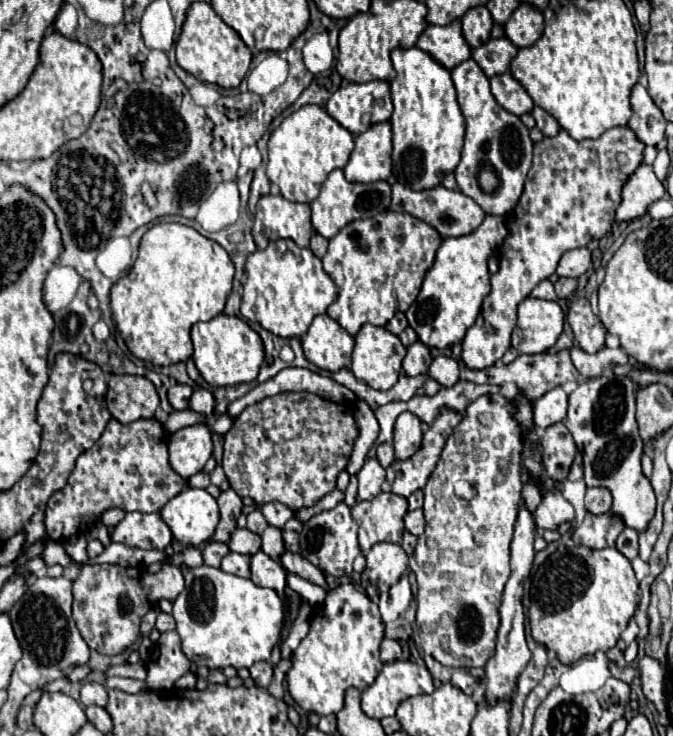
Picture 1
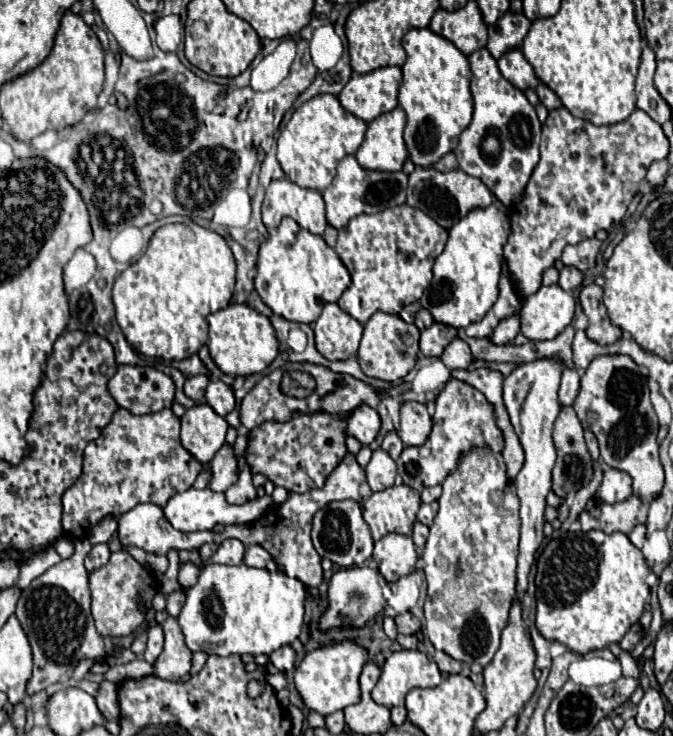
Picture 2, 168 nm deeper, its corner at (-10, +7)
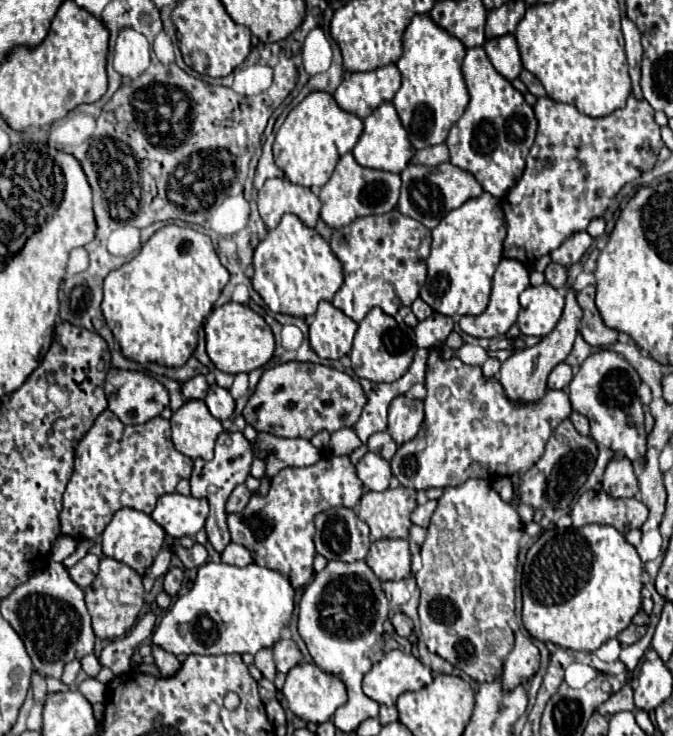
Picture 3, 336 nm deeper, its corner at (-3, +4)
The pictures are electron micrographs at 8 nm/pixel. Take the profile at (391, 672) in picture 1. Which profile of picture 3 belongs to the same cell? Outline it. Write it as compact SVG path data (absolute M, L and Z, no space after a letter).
M388 651L364 677L364 693L376 703L392 707L402 693L418 691L430 683L430 667L422 665L414 655Z

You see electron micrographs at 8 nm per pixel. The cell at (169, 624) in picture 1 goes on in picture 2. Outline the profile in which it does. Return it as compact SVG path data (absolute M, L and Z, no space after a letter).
M183 590L171 592L167 596L167 612L169 612L169 616L177 616L181 612L183 604L185 604L185 592Z

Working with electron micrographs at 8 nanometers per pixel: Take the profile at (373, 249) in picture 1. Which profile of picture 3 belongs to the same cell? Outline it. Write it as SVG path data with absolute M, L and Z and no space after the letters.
M398 209L384 215L360 217L334 229L330 249L344 265L344 285L336 293L332 305L356 323L360 323L372 307L380 307L386 315L396 315L400 307L408 307L418 299L418 291L426 281L430 245L432 233Z

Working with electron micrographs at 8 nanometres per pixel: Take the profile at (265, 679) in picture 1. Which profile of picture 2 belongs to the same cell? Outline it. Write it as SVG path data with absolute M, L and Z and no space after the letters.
M283 646L283 648L275 650L275 652L271 652L269 658L271 658L271 662L273 662L273 666L275 666L277 670L287 672L287 670L291 670L291 668L295 666L297 654L295 654L295 650L293 650L291 646Z

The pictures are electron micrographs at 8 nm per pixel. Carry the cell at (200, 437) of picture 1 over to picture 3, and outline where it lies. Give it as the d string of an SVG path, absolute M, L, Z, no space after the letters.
M204 401L184 403L170 419L174 447L190 459L212 459L214 443L224 431L218 419L208 415Z

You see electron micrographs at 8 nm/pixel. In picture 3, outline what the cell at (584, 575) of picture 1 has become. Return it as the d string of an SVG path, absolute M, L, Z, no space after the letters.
M584 525L580 529L546 529L528 549L522 575L522 623L538 641L550 641L562 649L596 651L608 639L616 637L642 605L642 561L636 549L614 527Z

